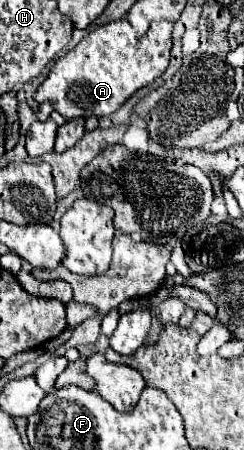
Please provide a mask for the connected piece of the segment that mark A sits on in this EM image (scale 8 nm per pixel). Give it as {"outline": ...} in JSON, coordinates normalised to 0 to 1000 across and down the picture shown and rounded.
{"outline":[[[520,42],[447,47],[381,64],[332,96],[242,127],[135,220],[201,224],[234,251],[299,260],[422,260],[471,251],[553,202],[627,184],[676,162],[701,113],[701,47],[627,47],[586,82],[553,82]]]}

